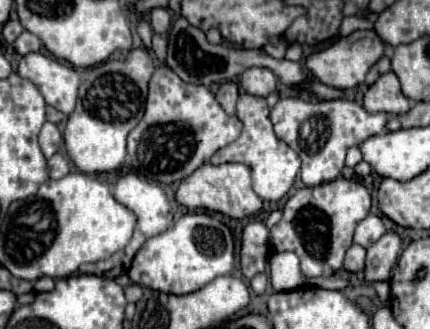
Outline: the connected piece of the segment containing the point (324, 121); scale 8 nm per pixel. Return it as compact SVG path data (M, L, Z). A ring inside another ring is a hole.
M296 97L280 99L270 113L274 133L282 139L290 149L294 149L302 159L300 177L306 185L322 185L326 181L334 181L344 169L346 151L352 145L364 143L368 137L380 135L386 125L386 113L368 113L364 107L354 101L334 99L334 101L318 101L306 103Z

